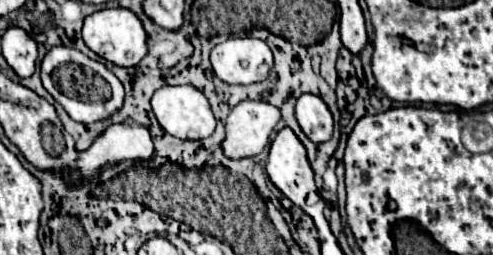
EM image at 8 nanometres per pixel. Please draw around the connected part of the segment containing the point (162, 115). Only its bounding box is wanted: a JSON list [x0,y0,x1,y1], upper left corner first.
[152,86,216,140]

